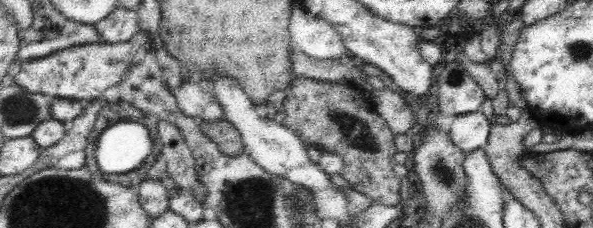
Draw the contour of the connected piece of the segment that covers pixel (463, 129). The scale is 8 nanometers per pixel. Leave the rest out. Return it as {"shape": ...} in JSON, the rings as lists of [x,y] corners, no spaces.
{"shape":[[[482,110],[455,115],[450,126],[450,139],[463,152],[484,147],[490,131],[490,121]]]}

